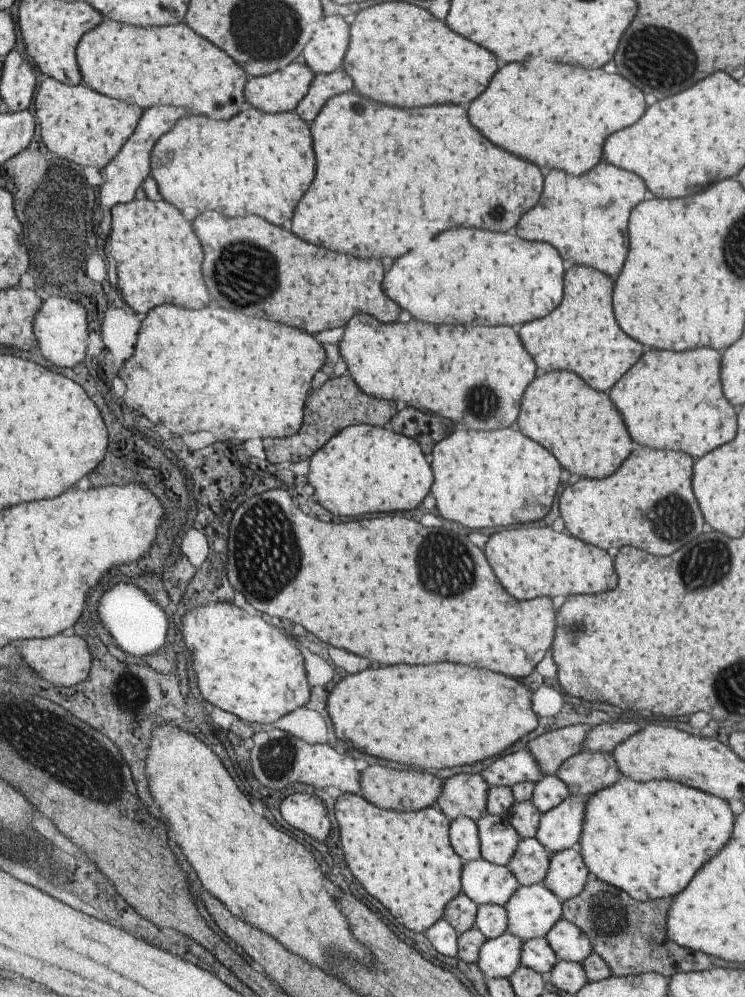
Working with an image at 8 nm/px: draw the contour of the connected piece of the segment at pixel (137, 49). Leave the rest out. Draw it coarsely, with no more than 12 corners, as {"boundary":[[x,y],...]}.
{"boundary":[[105,18],[84,85],[140,108],[230,120],[245,69],[185,22]]}

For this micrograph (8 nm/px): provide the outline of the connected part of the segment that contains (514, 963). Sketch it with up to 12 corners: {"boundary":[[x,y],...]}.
{"boundary":[[508,930],[484,940],[476,966],[486,980],[521,966],[524,941]]}

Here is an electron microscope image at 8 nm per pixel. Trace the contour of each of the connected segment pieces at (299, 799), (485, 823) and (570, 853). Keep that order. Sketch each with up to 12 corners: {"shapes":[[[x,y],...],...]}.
{"shapes":[[[308,793],[281,802],[282,818],[306,840],[324,842],[330,818],[324,802]],[[507,817],[477,820],[481,858],[506,866],[521,840]],[[580,844],[552,855],[542,880],[563,901],[591,878]]]}

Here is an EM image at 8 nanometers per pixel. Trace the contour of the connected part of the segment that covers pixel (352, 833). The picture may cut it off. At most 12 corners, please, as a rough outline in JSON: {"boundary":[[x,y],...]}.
{"boundary":[[335,803],[354,878],[423,933],[462,892],[432,805]]}

